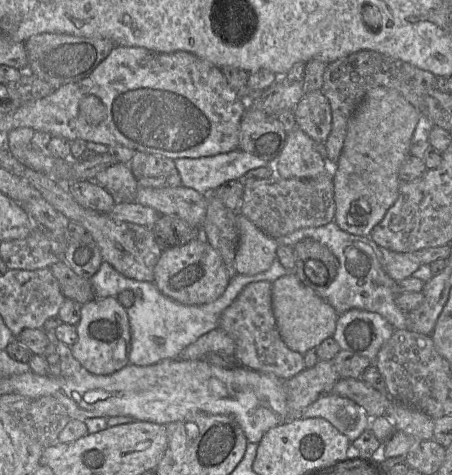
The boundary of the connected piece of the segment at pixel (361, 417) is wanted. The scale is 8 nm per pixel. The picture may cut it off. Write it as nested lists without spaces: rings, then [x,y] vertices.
[[[328,394],[310,405],[302,418],[323,418],[330,422],[351,442],[348,454],[358,453],[352,442],[361,436],[369,422],[369,416],[363,407],[350,399],[334,394]]]

